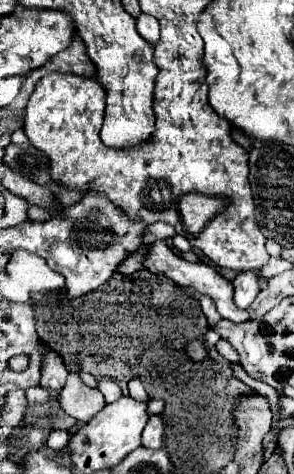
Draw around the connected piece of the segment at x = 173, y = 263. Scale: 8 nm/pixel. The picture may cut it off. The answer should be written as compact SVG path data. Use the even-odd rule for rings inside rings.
M157 240L157 242L149 244L143 266L145 266L149 272L153 272L153 274L163 274L163 276L167 276L169 280L177 282L179 286L189 286L189 288L195 288L195 290L207 294L211 300L215 300L217 312L219 312L225 320L231 320L231 322L245 322L245 320L249 320L247 310L239 310L239 308L233 304L233 284L231 284L229 280L225 280L223 276L219 276L211 266L205 266L205 264L191 264L191 262L185 262L183 258L175 256L175 252L167 246L165 240Z

